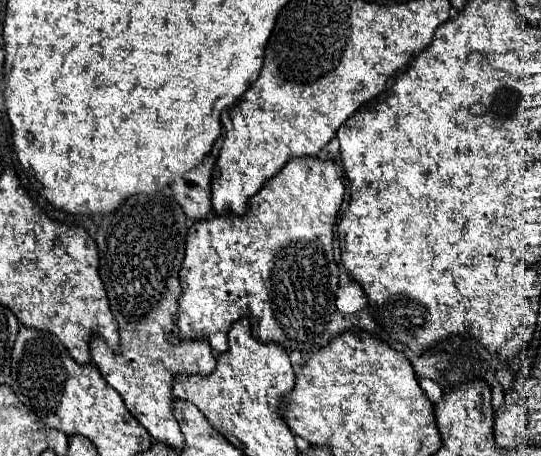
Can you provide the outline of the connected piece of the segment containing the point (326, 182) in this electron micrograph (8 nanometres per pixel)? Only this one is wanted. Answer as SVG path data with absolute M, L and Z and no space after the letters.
M293 159L249 199L249 211L245 215L209 217L193 223L187 233L185 259L179 271L183 289L179 299L181 315L177 319L179 337L205 337L217 353L225 353L229 349L227 333L231 325L247 317L255 339L261 343L277 343L287 353L295 349L301 353L319 351L321 347L313 343L323 337L335 313L339 273L333 259L333 227L343 195L343 173L335 161Z

